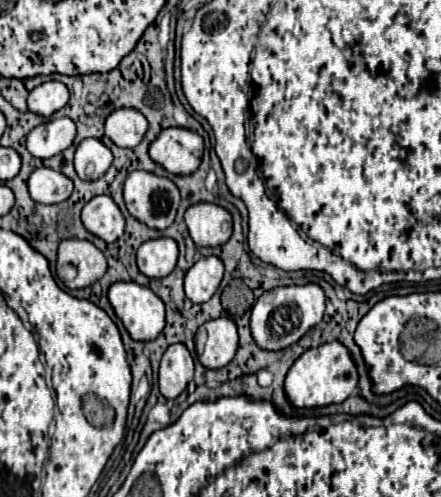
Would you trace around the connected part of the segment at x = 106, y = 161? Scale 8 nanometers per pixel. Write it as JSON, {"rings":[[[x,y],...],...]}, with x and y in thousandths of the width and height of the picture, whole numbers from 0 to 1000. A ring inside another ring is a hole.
{"rings":[[[195,278],[168,310],[168,338],[186,362],[222,362],[254,330],[254,306],[222,278]]]}

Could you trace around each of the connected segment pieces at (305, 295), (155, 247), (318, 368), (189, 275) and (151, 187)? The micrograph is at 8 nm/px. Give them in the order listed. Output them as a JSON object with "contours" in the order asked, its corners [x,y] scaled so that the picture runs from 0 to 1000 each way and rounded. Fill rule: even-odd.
{"contours":[[[[698,567],[689,575],[635,575],[599,588],[571,616],[567,636],[567,664],[580,692],[599,704],[639,704],[676,688],[707,656],[730,644],[735,604],[735,584],[712,567]]],[[[367,475],[327,487],[308,507],[313,539],[336,559],[381,555],[404,523],[404,491],[395,479]]],[[[757,684],[744,692],[726,692],[721,700],[698,700],[653,744],[644,785],[658,809],[671,821],[712,821],[744,817],[757,809],[780,809],[812,781],[812,740],[794,712],[794,704]]],[[[494,515],[454,519],[422,547],[422,559],[417,559],[422,596],[444,612],[472,608],[485,596],[485,588],[494,584],[503,555],[508,555],[508,531]]],[[[304,342],[281,366],[281,406],[290,427],[340,459],[381,459],[408,414],[404,374],[372,354]]]]}

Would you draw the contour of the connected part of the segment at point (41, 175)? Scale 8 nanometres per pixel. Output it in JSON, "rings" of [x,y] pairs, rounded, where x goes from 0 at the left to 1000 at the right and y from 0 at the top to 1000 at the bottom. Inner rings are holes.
{"rings":[[[82,338],[63,358],[68,394],[95,410],[132,410],[159,398],[168,382],[168,366],[132,342],[118,338]]]}

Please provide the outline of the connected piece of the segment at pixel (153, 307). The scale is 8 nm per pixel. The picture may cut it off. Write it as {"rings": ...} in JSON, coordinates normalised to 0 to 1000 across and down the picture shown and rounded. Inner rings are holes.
{"rings":[[[259,567],[245,604],[299,684],[349,684],[372,660],[372,608],[340,579],[308,567]]]}

